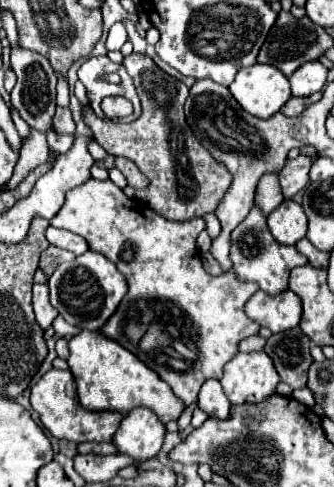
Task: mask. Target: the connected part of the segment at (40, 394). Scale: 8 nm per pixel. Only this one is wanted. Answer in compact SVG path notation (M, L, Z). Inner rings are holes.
M51 369L47 371L37 385L31 389L31 407L39 413L39 419L43 427L57 439L67 439L75 443L83 441L111 441L123 415L117 411L87 411L79 405L77 393L75 393L75 381L71 371L61 371L61 369Z

